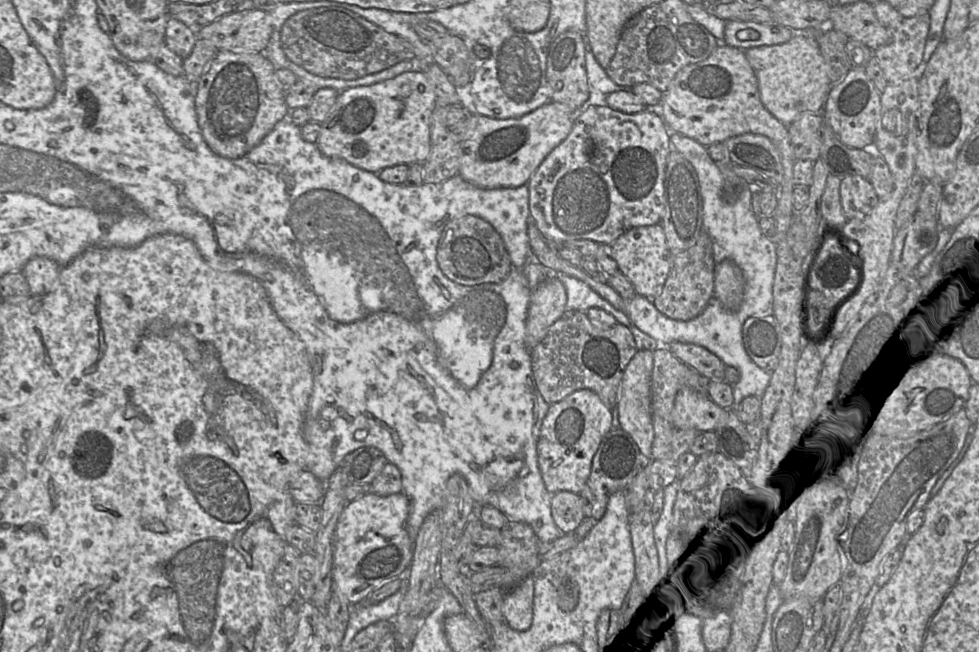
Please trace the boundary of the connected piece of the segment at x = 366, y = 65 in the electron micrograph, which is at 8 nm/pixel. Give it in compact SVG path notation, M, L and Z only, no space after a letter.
M340 6L310 8L290 16L282 26L281 46L292 62L307 71L322 77L345 80L382 71L416 56L406 39Z

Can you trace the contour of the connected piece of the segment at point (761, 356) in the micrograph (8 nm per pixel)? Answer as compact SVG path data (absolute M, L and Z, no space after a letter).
M773 315L748 318L742 326L742 339L746 353L757 366L768 372L775 370L783 340Z

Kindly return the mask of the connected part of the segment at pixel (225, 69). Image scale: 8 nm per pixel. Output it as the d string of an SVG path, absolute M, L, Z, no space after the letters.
M218 50L215 58L196 83L195 107L205 142L214 153L227 159L245 156L271 132L279 121L288 118L290 114L284 89L276 76L276 68L265 53L261 52Z

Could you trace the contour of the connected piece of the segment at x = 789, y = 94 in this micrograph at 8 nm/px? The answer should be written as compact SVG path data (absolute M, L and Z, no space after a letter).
M794 35L783 44L743 51L757 77L760 99L776 119L788 126L804 112L822 113L833 85L817 39L807 35Z

